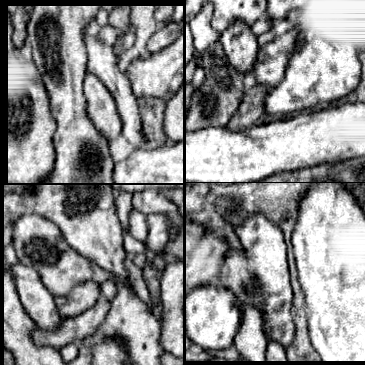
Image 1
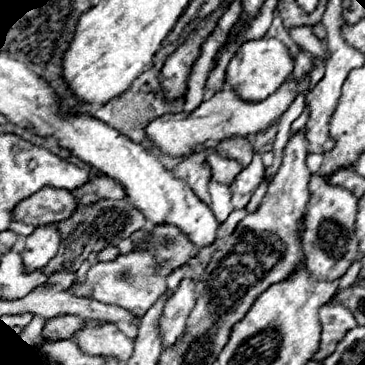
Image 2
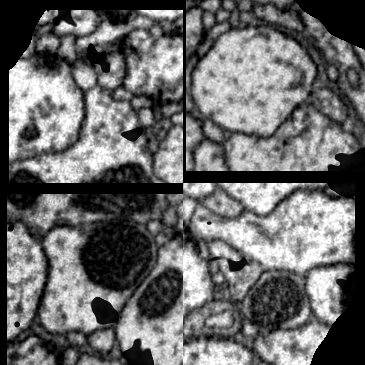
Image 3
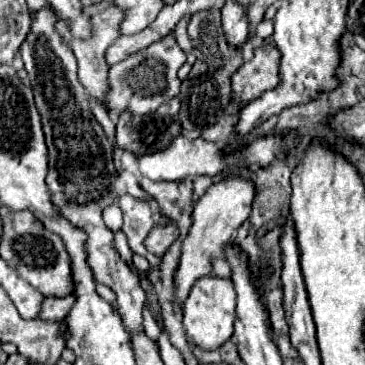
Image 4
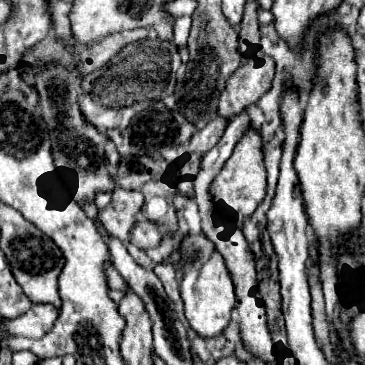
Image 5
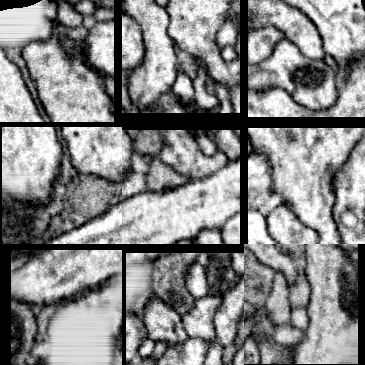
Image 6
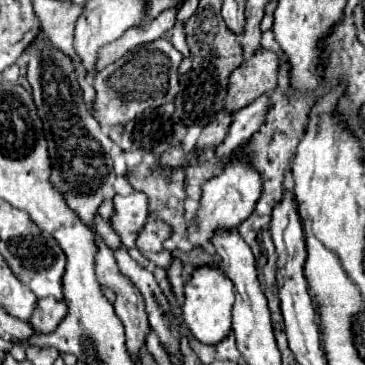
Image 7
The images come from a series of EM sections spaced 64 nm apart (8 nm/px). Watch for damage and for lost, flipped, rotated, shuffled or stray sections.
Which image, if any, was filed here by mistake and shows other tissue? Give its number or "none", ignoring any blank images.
3

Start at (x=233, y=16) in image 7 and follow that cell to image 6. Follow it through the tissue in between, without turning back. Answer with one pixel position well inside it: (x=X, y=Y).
(x=162, y=323)

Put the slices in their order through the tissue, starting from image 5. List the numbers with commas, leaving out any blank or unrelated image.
5, 7, 4, 2, 1, 6

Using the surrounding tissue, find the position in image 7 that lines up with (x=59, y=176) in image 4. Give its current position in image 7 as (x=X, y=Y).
(x=59, y=176)

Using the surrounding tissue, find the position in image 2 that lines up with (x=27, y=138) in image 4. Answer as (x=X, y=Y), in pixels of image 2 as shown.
(x=260, y=325)

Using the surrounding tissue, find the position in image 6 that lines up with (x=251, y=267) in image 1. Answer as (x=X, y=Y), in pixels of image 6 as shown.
(x=88, y=114)

